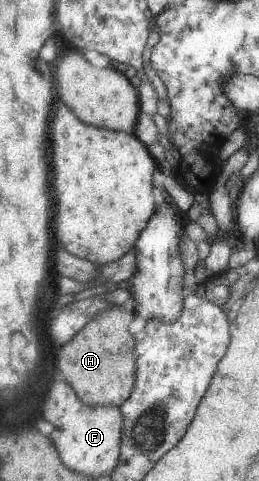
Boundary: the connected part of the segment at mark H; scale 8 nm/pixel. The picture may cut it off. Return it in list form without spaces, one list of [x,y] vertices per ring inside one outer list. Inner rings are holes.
[[[112,305],[96,313],[57,351],[59,377],[69,383],[83,405],[119,407],[131,393],[135,375],[133,337],[127,330],[134,313],[122,305]]]

